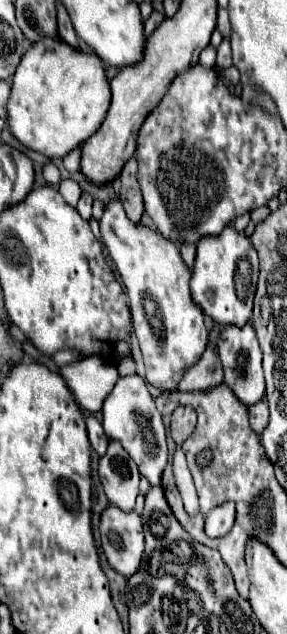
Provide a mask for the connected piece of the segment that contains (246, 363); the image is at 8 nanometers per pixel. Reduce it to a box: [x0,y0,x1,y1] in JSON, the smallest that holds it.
[219,324,265,408]

